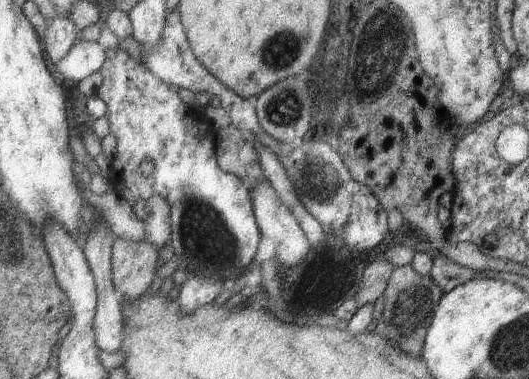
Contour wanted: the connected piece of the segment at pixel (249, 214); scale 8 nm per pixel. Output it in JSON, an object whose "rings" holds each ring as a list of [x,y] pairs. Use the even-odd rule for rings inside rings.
{"rings":[[[110,49],[106,52],[104,65],[100,70],[103,84],[96,92],[106,103],[105,117],[109,121],[109,131],[117,139],[116,153],[112,156],[110,171],[113,187],[116,193],[134,205],[136,217],[142,217],[140,205],[146,209],[146,200],[158,194],[164,197],[170,205],[171,245],[174,254],[178,255],[178,265],[188,267],[189,273],[196,273],[202,277],[220,277],[231,281],[229,268],[233,268],[239,278],[244,269],[252,263],[258,253],[261,231],[254,215],[251,190],[246,181],[234,173],[224,171],[218,165],[215,131],[211,121],[204,112],[197,107],[189,106],[174,89],[174,86],[158,79],[149,69],[146,69],[136,59],[128,55],[124,49]],[[152,161],[156,171],[150,177],[140,173],[140,163]]]}

